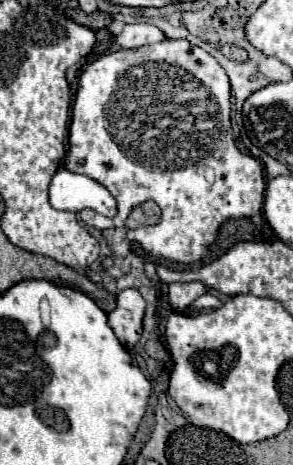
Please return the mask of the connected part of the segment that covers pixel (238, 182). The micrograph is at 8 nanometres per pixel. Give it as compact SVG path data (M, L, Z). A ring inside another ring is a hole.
M167 39L139 49L119 49L95 59L79 77L65 167L73 173L97 177L97 181L117 199L119 211L115 217L105 217L91 209L83 209L79 213L81 221L99 231L123 227L131 209L151 199L161 207L161 221L151 225L149 231L127 231L127 239L137 241L147 253L161 259L187 265L201 261L209 253L207 247L215 241L225 219L261 213L265 195L263 165L237 149L229 113L231 91L225 69L205 49L189 41ZM111 161L125 161L125 165L113 167Z

